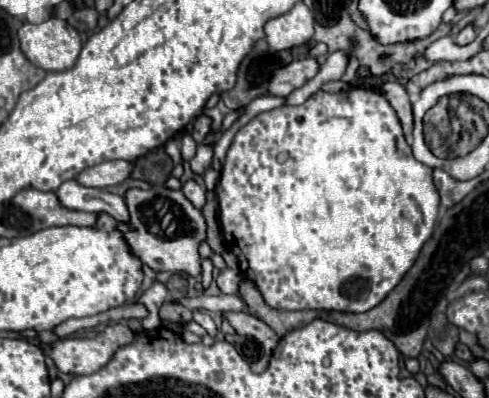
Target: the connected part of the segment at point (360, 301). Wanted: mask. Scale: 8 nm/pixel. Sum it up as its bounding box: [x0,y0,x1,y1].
[216,88,440,312]

